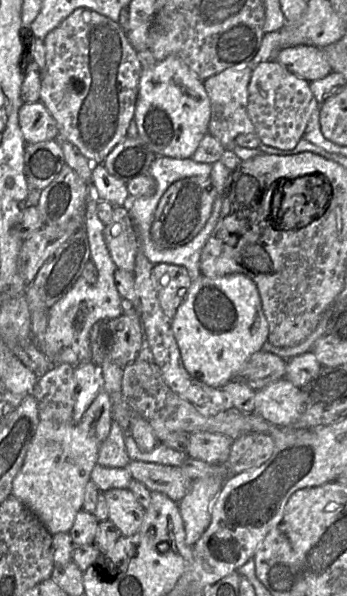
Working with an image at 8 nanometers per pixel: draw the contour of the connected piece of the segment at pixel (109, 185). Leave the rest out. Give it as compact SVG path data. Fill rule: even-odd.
M102 164L92 166L90 186L99 201L107 201L113 206L127 206L130 194L126 183L111 175Z

